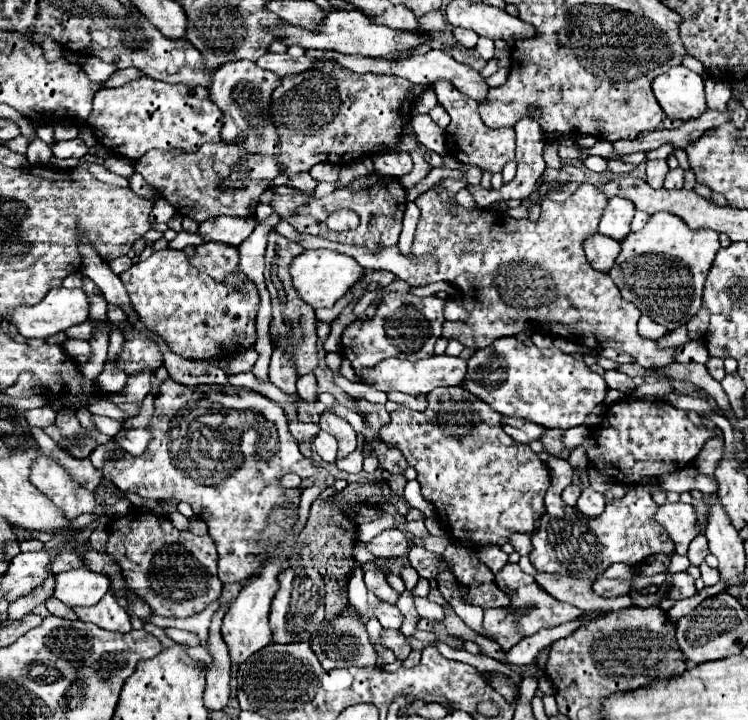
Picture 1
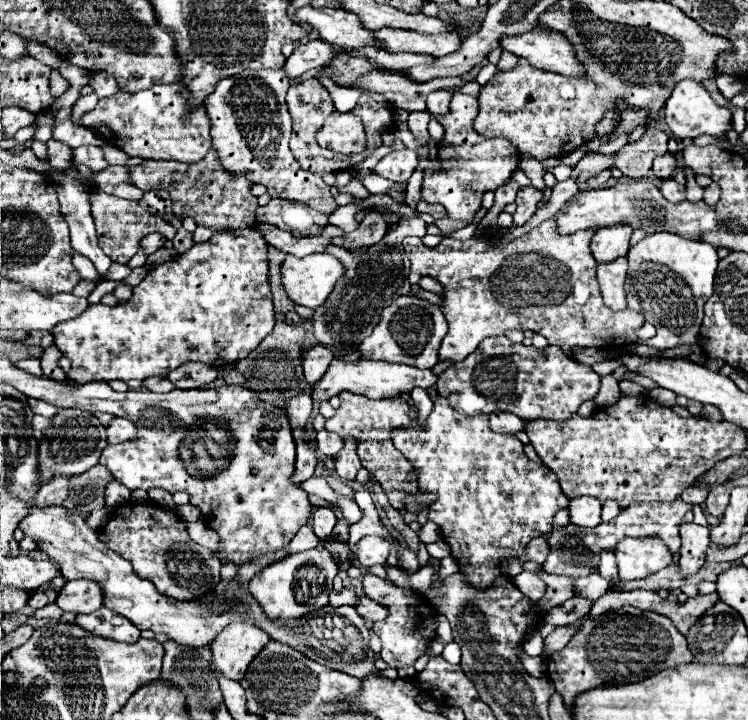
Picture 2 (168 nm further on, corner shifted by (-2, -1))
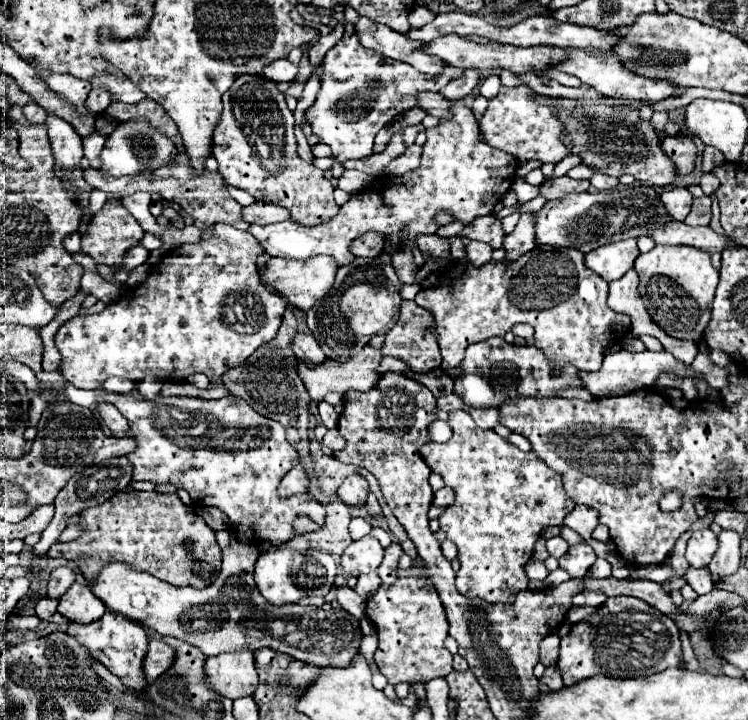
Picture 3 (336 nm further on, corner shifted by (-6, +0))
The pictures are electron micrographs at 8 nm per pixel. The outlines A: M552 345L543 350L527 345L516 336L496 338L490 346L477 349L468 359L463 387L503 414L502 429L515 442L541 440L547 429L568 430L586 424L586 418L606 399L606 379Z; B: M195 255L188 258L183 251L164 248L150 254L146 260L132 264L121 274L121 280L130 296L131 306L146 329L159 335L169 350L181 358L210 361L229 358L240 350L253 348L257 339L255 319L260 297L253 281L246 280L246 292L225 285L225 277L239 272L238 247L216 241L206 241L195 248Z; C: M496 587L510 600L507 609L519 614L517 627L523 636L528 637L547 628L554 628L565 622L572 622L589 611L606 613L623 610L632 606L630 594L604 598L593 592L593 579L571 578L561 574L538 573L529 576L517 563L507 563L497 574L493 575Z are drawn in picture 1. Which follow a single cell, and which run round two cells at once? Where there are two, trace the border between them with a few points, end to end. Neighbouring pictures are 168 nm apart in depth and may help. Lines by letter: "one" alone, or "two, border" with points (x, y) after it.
A: two, border (505, 417), (524, 417), (547, 428)
B: one
C: two, border (533, 577), (551, 596), (559, 601), (566, 601), (574, 605), (584, 613)

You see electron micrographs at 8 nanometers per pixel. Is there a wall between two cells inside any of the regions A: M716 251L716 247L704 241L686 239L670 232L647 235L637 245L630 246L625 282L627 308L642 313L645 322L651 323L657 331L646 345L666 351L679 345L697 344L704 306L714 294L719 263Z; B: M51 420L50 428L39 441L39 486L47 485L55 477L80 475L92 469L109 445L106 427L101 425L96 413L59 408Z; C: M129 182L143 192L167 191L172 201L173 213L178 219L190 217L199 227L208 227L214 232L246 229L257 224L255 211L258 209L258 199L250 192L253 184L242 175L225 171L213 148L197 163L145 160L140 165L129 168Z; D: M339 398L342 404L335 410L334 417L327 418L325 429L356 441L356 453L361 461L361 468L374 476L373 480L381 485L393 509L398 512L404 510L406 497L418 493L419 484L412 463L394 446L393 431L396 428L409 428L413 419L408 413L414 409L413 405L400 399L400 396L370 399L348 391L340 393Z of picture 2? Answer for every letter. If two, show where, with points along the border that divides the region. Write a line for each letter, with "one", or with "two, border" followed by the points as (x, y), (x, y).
A: one
B: one
C: one
D: one

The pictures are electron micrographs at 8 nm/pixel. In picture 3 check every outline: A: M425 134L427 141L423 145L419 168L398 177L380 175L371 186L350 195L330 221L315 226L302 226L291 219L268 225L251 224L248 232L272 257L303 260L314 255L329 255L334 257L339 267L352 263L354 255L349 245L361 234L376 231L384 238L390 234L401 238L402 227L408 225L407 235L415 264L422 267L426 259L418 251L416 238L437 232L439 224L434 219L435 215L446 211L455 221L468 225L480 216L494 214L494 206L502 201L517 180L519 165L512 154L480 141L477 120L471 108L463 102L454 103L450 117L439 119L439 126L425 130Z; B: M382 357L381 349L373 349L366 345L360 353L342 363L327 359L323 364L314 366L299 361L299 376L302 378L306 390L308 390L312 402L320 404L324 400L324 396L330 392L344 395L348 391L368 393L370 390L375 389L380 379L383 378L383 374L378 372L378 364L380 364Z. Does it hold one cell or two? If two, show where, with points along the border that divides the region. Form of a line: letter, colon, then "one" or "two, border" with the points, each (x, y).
A: one
B: one

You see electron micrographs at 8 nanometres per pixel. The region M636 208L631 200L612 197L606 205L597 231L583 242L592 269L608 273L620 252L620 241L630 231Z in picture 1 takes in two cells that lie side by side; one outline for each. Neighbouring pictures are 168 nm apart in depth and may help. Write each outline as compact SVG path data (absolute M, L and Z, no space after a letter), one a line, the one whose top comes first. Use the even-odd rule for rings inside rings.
M612 197L606 205L597 231L613 240L622 241L630 231L636 208L631 200Z
M595 231L583 242L583 248L592 269L608 273L620 252L620 241Z

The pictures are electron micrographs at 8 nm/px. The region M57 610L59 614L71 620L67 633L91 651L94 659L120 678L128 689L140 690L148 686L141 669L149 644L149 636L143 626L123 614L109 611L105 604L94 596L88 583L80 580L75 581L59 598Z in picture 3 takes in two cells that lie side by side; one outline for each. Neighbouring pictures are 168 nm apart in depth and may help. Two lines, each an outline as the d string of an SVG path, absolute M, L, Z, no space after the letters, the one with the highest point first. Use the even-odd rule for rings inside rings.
M78 580L59 598L57 610L71 621L90 623L102 618L108 609L94 596L88 583Z
M106 611L102 618L90 623L70 621L67 633L74 636L80 644L85 646L94 656L94 659L101 662L105 668L110 670L123 682L125 686L135 690L144 689L148 686L141 669L144 657L148 651L149 636L145 628L136 621L123 616L123 614Z

